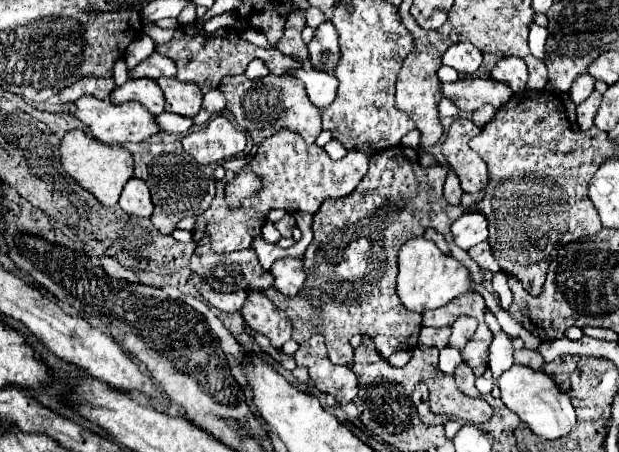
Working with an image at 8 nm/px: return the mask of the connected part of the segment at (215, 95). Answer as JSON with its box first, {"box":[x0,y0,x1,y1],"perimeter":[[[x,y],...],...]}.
{"box":[192,89,226,125],"perimeter":[[[220,89],[208,91],[208,93],[204,95],[204,103],[202,103],[200,115],[194,117],[192,121],[194,121],[196,125],[204,125],[204,123],[208,123],[216,113],[222,113],[224,107],[226,107],[226,99],[224,99],[222,91],[220,91]]]}

